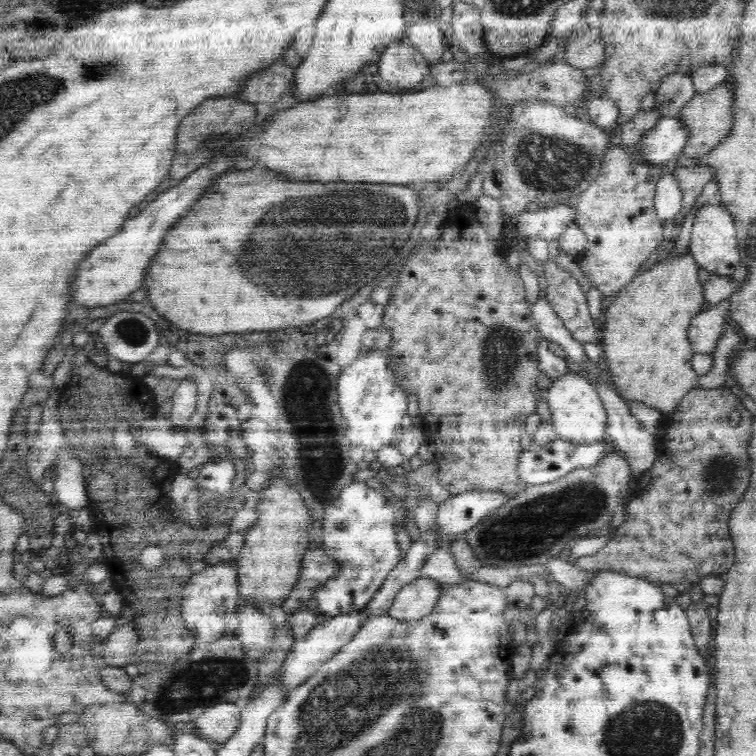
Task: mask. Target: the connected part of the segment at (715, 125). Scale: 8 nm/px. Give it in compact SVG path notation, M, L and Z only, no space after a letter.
M720 83L712 90L696 94L680 110L678 119L690 132L689 142L682 152L687 158L704 158L710 150L725 142L734 127L734 93L728 84Z

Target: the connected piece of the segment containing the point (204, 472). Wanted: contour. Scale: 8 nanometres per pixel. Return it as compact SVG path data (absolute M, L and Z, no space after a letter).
M217 457L211 463L200 465L200 475L196 479L196 483L214 495L226 497L231 492L234 480L237 478L236 471L232 461L228 461L228 459L219 463L215 461L217 461Z

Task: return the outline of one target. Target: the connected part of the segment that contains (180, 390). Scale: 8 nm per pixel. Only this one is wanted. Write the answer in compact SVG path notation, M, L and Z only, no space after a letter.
M192 378L179 380L171 400L173 402L173 411L168 418L170 426L175 429L184 429L192 414L196 412L198 384Z

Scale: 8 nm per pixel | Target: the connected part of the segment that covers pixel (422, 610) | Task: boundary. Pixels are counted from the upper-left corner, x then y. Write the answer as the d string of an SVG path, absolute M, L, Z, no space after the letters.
M431 578L414 580L398 591L386 614L396 620L416 620L432 614L441 595L441 586L442 583Z

